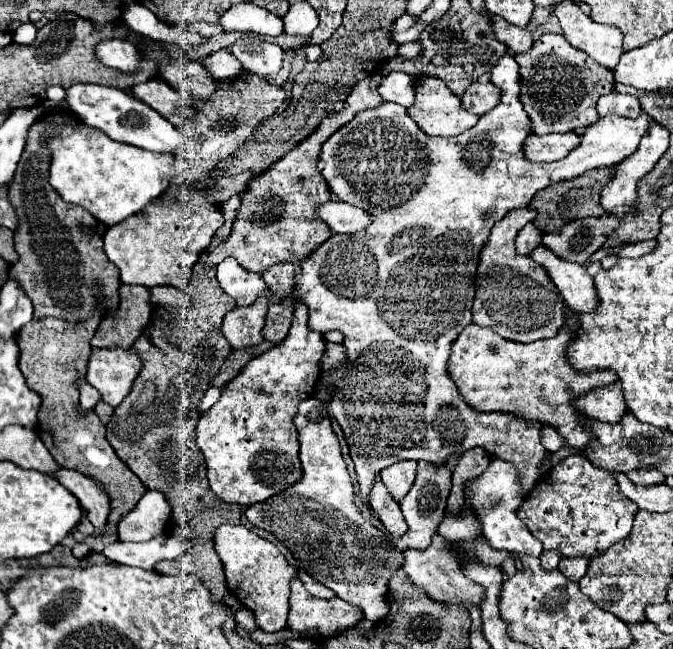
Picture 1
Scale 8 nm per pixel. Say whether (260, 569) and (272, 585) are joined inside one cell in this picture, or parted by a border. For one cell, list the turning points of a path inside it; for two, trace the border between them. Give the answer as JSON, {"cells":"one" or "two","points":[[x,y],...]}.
{"cells":"one","points":[[268,576]]}

